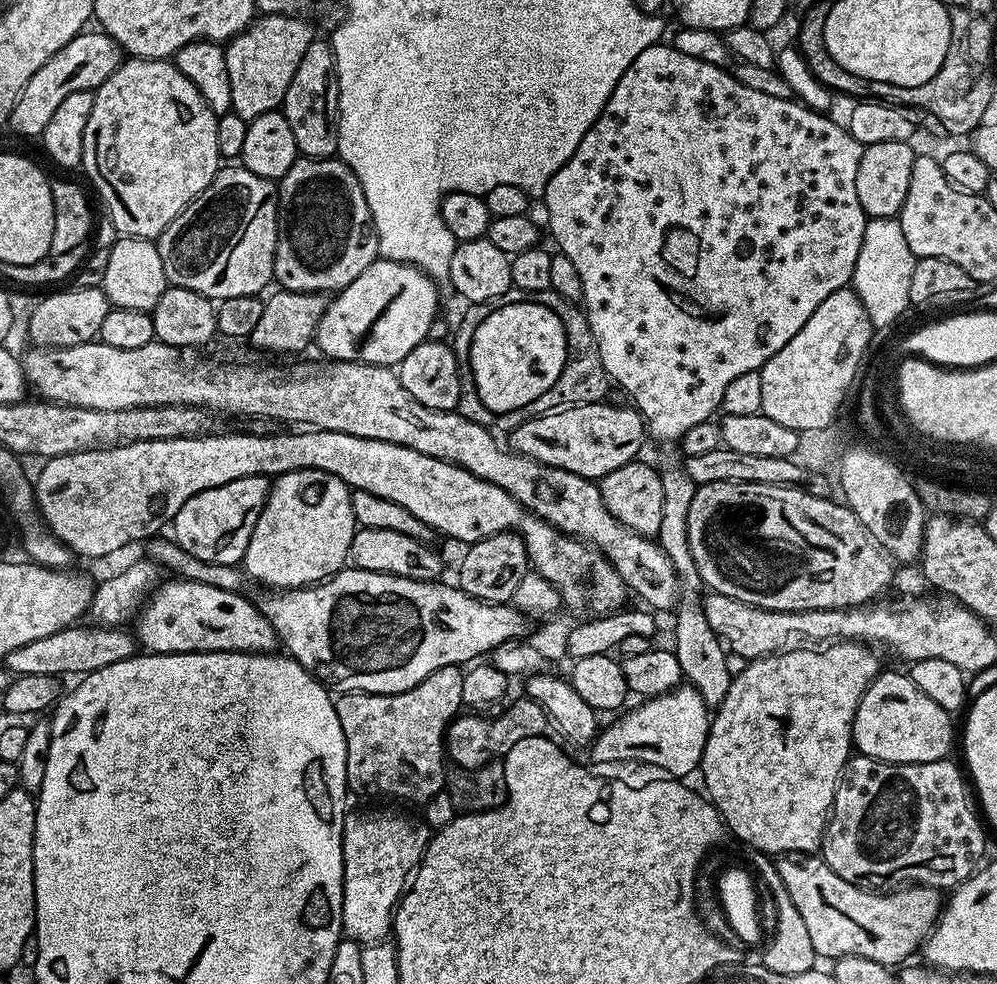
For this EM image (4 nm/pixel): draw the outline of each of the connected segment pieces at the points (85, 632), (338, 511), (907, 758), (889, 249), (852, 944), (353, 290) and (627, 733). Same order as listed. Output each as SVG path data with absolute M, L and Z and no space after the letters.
M80 627L63 628L54 634L46 634L46 638L38 638L38 642L26 642L26 646L18 646L18 650L3 657L2 664L5 664L16 676L46 674L65 678L64 676L70 675L71 672L80 672L79 674L97 672L106 666L114 666L114 662L122 662L126 658L137 655L137 639L131 631L123 627Z
M294 470L288 474L282 474L271 481L264 509L254 526L254 534L250 534L250 542L246 546L246 554L242 561L243 571L246 573L247 579L249 576L250 579L257 580L260 584L265 584L265 589L268 590L306 588L310 584L319 584L320 581L327 580L328 577L339 572L341 568L349 563L350 557L348 551L352 545L352 539L357 527L358 523L355 518L355 512L352 509L352 492L348 485L342 482L342 478L338 478L334 474L326 474L326 470Z
M881 671L873 680L871 686L864 692L863 698L856 711L856 717L852 723L852 738L855 747L863 755L873 756L875 760L885 760L887 764L921 764L922 762L934 762L943 760L949 755L952 748L952 720L953 717L942 706L930 702L918 686L903 671Z
M878 216L865 223L862 246L858 250L858 262L850 284L862 306L866 306L873 329L880 330L894 323L904 311L909 311L910 274L914 274L916 262L917 257L912 255L910 246L906 246L899 219Z
M800 854L795 858L780 858L775 861L780 881L786 886L786 894L790 894L790 902L802 914L802 922L806 922L806 930L810 933L810 942L814 942L817 957L857 956L870 958L879 964L900 966L909 959L912 951L919 949L928 939L929 932L936 926L942 911L942 896L935 888L904 886L899 890L869 890L859 884L846 882L846 878L838 878L830 866L826 866L823 855Z
M377 258L350 286L340 289L331 297L322 322L316 327L315 347L325 352L329 361L357 360L359 364L377 364L383 368L399 366L414 350L414 346L423 344L428 339L430 324L438 317L436 311L436 288L431 276L415 268L413 264L405 264L402 260L386 260Z
M677 686L670 692L645 699L637 708L630 708L620 714L625 716L617 715L617 720L592 741L590 751L594 763L616 764L619 760L637 760L640 764L661 768L664 771L661 773L672 778L688 778L684 776L699 769L708 737L710 707L696 688Z

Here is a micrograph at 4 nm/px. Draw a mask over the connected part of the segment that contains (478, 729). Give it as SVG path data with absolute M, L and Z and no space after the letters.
M521 696L514 701L498 718L484 718L482 716L456 717L448 725L445 733L445 751L449 761L463 771L479 771L483 769L490 756L503 756L518 741L524 738L551 735L553 726L539 703L527 696Z

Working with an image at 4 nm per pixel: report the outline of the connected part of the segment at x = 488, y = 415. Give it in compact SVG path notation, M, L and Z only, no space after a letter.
M514 287L498 298L490 298L487 304L491 309L501 308L506 306L506 300L515 300L517 304L546 306L550 310L560 313L560 321L568 335L566 366L562 370L558 382L554 382L554 386L550 390L546 390L546 394L542 394L524 408L519 408L513 412L501 412L499 415L490 411L482 402L482 398L478 398L476 387L471 378L461 379L460 397L456 403L455 411L459 412L462 418L466 418L470 422L478 422L478 426L495 430L497 433L501 432L500 434L507 434L513 428L517 428L522 422L533 420L536 416L542 416L546 412L554 412L557 408L571 408L572 406L582 406L583 404L601 403L607 397L604 395L608 392L608 384L610 388L610 377L608 371L602 366L602 358L598 354L594 330L590 330L588 313L584 311L583 307L577 306L573 301L562 298L557 292L551 290L547 292L527 292Z

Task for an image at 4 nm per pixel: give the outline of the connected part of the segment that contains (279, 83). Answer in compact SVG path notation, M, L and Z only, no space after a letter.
M261 15L238 36L227 41L224 48L226 70L230 74L230 98L232 111L243 120L253 120L267 112L275 112L290 90L290 78L306 54L306 46L314 39L312 28L307 19L299 16Z

